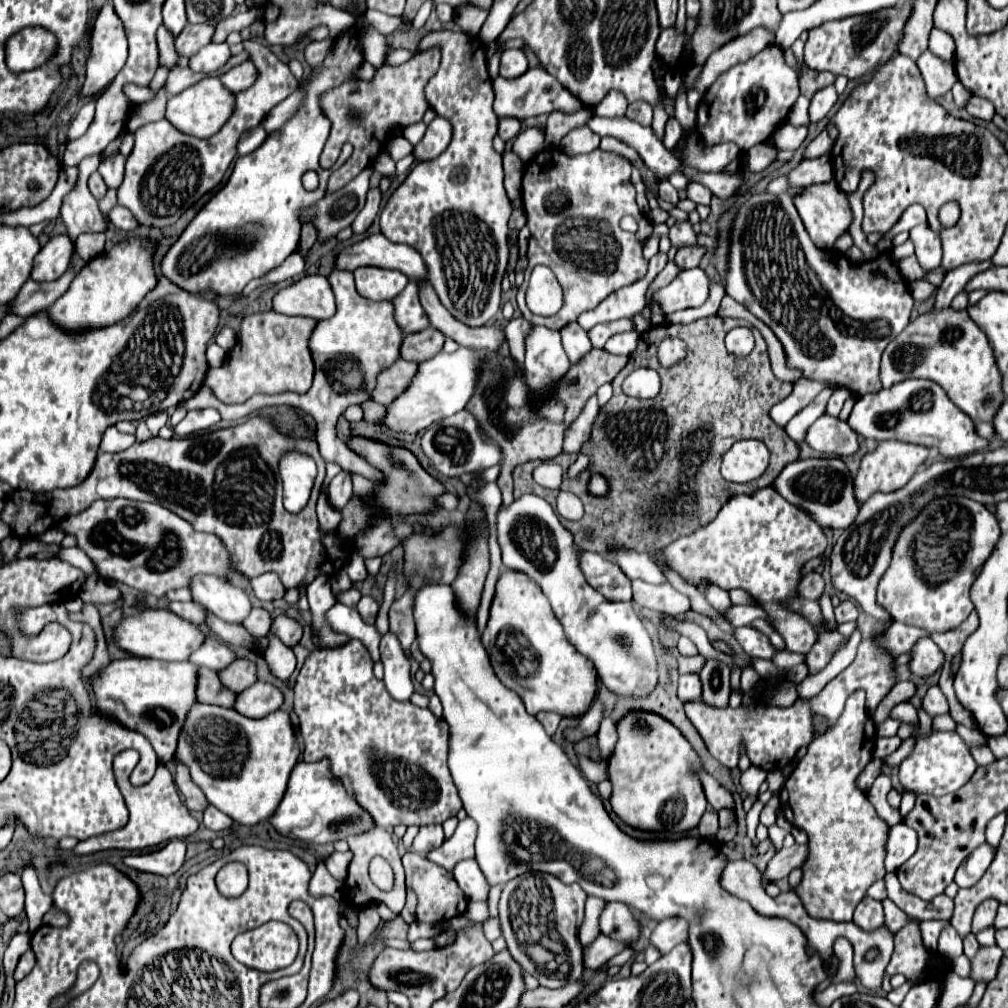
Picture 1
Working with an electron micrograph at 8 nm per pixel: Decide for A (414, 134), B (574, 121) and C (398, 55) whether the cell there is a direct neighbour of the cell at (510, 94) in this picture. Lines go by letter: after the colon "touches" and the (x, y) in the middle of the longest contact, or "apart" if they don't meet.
A: apart
B: touches (566, 112)
C: apart

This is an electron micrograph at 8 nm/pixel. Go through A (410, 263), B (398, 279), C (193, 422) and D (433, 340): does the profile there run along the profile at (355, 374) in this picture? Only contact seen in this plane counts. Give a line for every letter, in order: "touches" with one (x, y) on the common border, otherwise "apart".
A: touches (345, 269)
B: touches (364, 296)
C: touches (207, 407)
D: touches (400, 346)

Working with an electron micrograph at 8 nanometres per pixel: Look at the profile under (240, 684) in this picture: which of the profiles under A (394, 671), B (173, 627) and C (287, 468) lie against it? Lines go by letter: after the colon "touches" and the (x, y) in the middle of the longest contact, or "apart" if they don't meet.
A: apart
B: apart
C: apart

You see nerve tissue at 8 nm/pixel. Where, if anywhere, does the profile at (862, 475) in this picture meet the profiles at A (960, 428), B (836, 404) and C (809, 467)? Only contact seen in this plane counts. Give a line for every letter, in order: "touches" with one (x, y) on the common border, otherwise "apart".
A: touches (906, 442)
B: apart
C: touches (854, 491)

